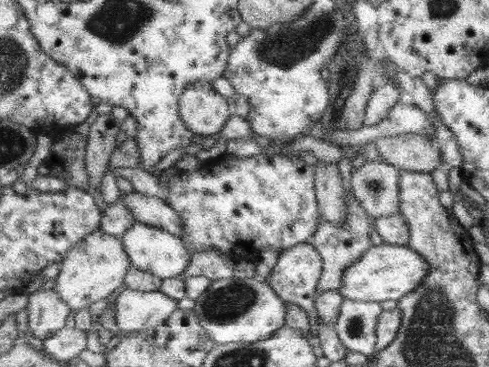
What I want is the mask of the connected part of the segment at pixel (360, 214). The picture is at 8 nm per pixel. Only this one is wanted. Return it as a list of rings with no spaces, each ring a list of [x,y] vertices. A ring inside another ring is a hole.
[[[350,189],[351,194],[346,194],[348,201],[348,218],[342,225],[333,225],[324,217],[320,221],[319,227],[312,237],[312,242],[321,254],[324,261],[324,271],[317,287],[317,295],[327,292],[327,290],[340,290],[345,285],[345,271],[361,261],[365,254],[374,246],[369,239],[371,229],[376,230],[375,217],[371,217],[360,201],[356,198],[354,192]]]

